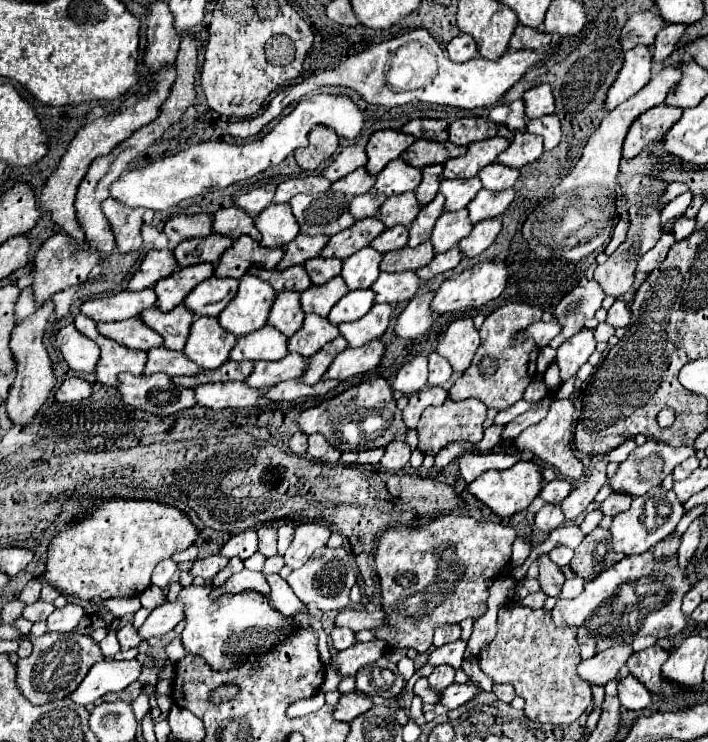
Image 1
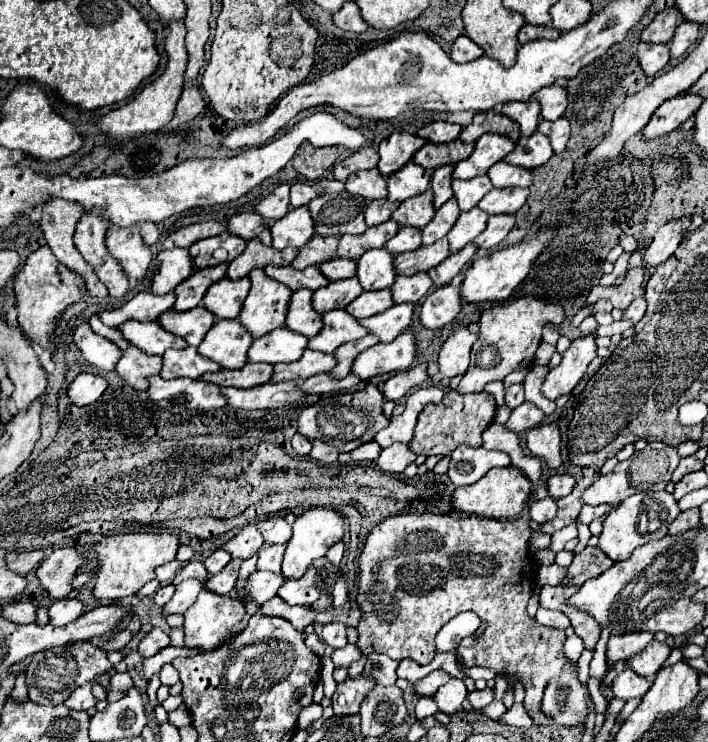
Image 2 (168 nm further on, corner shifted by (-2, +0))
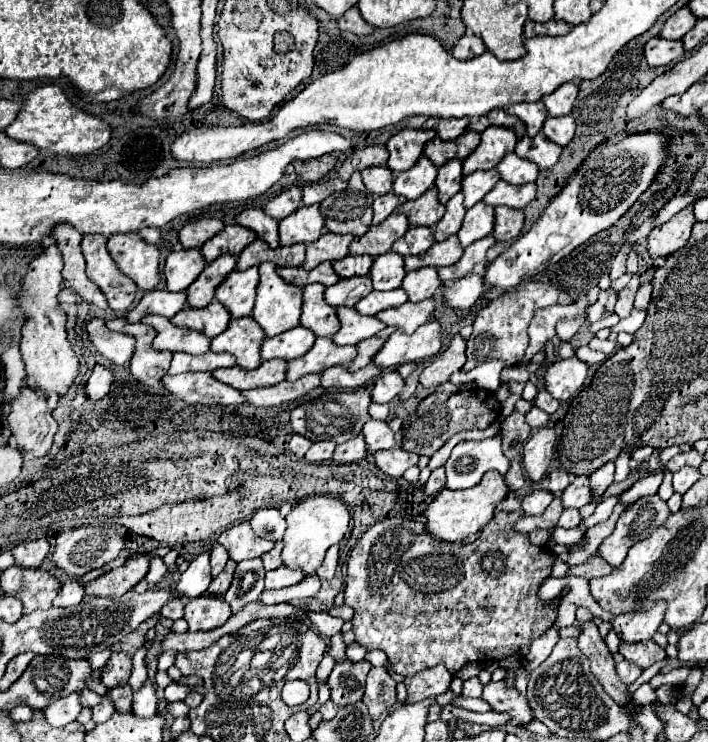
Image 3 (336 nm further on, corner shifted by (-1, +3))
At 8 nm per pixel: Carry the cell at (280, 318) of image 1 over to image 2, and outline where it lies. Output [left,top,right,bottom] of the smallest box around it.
[286,289,322,337]

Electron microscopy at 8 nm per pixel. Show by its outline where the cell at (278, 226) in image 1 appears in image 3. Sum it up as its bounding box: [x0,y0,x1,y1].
[279,204,325,246]

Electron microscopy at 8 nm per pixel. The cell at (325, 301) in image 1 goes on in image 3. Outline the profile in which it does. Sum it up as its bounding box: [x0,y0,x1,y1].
[325,276,373,306]

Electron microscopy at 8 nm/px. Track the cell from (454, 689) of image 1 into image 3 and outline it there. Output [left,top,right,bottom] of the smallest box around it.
[483,680,535,726]

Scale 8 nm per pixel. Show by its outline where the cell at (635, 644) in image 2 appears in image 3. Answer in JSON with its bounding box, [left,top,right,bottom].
[613,602,667,642]

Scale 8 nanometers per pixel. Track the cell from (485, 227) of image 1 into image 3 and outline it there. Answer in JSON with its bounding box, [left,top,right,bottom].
[493,206,525,242]

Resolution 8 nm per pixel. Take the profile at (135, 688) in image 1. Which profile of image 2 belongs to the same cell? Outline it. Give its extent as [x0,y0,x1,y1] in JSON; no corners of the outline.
[106,673,134,701]

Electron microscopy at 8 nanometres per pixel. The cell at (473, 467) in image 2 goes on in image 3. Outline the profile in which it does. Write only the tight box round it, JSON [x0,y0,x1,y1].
[445,434,509,490]

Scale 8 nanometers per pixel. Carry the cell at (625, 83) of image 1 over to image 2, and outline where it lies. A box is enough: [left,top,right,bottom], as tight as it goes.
[638,43,670,77]

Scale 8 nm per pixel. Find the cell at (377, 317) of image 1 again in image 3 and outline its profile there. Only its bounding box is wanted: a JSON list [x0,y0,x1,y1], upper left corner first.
[377,300,435,332]

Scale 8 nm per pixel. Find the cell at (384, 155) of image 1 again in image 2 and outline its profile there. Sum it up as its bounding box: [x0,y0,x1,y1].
[378,133,426,177]

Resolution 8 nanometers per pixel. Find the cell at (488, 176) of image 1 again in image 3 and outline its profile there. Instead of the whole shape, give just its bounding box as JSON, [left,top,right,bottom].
[497,152,539,186]

